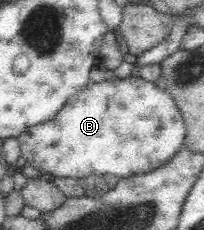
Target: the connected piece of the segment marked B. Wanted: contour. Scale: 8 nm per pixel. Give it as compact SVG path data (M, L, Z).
M130 76L88 82L70 96L56 117L31 126L17 138L31 167L53 177L80 180L94 174L128 178L152 172L182 148L184 135L186 124L174 98L155 82Z

